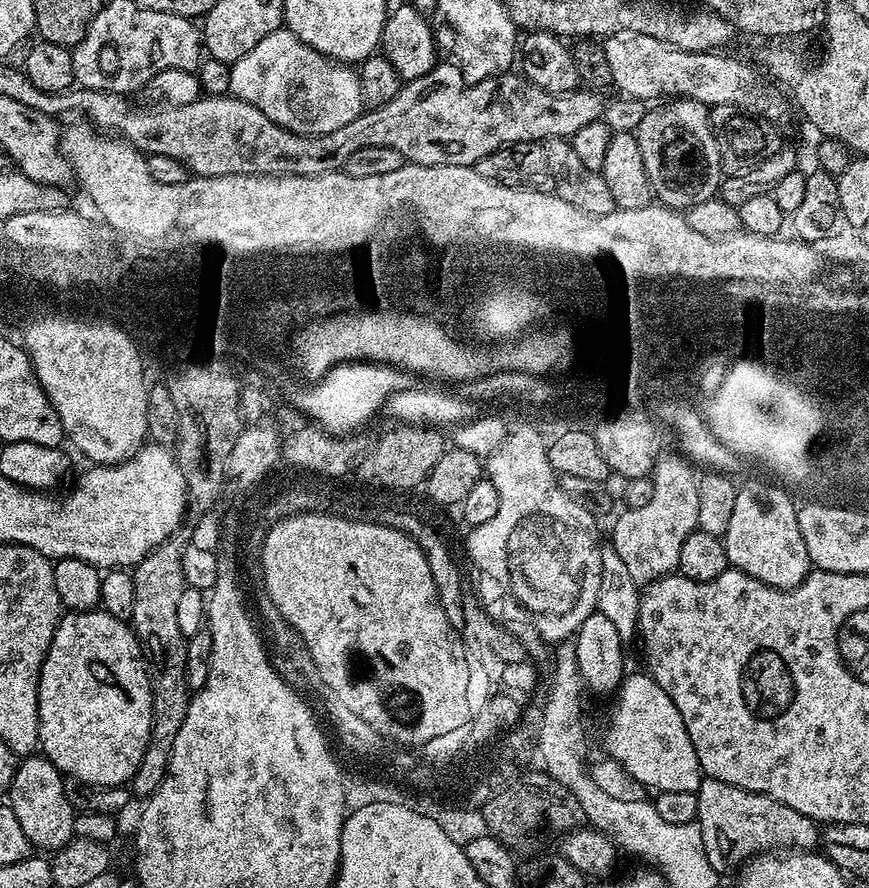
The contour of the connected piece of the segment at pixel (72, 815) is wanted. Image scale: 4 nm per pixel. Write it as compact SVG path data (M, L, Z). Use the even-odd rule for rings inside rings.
M43 754L25 756L17 763L6 800L14 810L14 815L18 817L18 822L22 825L22 830L32 843L33 849L51 854L74 839L77 813L66 798L65 779L64 773Z

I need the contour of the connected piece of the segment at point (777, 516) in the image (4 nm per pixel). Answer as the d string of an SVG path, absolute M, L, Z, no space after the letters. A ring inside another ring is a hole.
M775 483L748 484L739 489L734 500L734 515L730 518L728 533L722 538L731 567L745 572L755 580L772 588L790 589L808 577L813 567L798 530L796 508L792 497Z

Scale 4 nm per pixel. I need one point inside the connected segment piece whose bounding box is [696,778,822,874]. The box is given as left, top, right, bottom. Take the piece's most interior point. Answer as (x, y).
(736, 825)

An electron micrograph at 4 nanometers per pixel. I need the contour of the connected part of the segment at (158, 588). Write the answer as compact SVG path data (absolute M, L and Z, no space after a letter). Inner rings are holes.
M161 546L155 552L149 552L141 564L136 565L132 572L134 578L134 610L130 627L136 633L136 639L140 641L140 650L144 653L144 659L148 665L148 681L152 684L152 737L148 740L148 749L138 766L138 770L132 775L130 792L133 797L147 798L153 796L162 786L162 782L168 773L168 763L174 750L174 742L178 738L178 730L182 730L182 722L186 722L190 691L187 686L187 646L188 640L182 634L178 626L178 602L182 602L182 594L185 590L182 562L180 561L181 549Z

